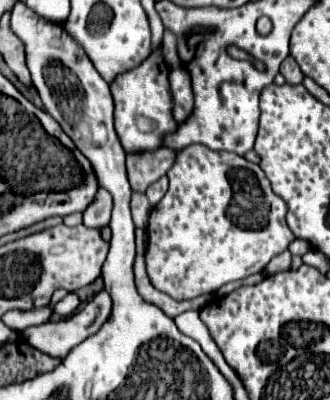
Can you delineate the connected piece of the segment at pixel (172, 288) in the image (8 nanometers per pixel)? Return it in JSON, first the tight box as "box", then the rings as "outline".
{"box":[147,145,295,299],"outline":[[[191,145],[177,153],[173,167],[167,171],[169,191],[153,207],[147,227],[147,275],[155,289],[173,299],[193,299],[215,293],[221,285],[261,273],[265,265],[283,253],[295,239],[285,223],[287,203],[273,193],[263,169],[241,155],[211,151],[203,145]]]}

